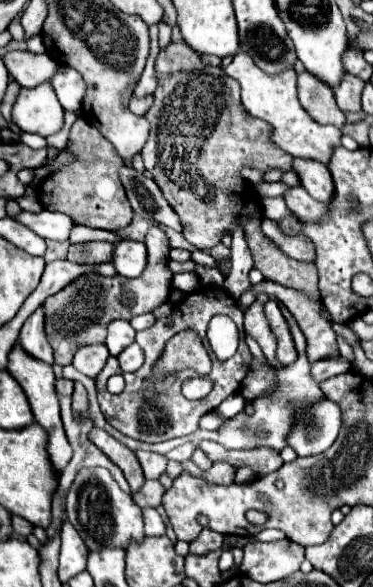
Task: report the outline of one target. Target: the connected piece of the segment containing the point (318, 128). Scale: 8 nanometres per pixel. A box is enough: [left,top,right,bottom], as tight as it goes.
[224,52,342,164]

